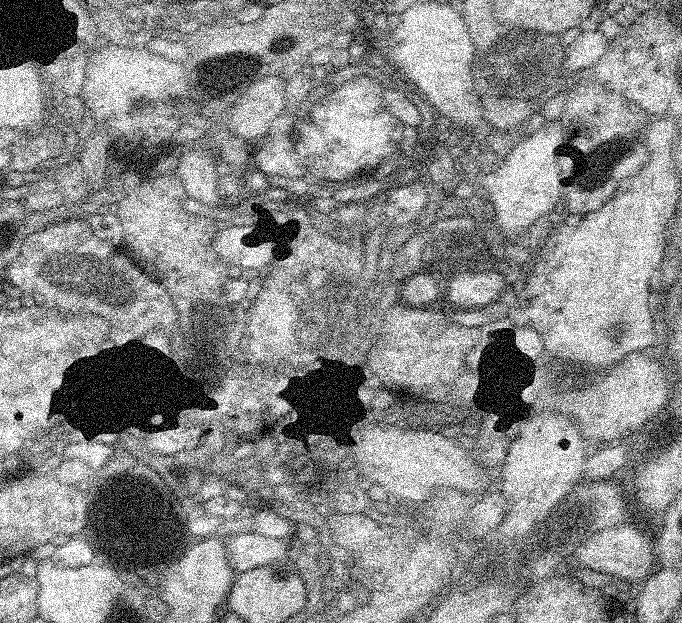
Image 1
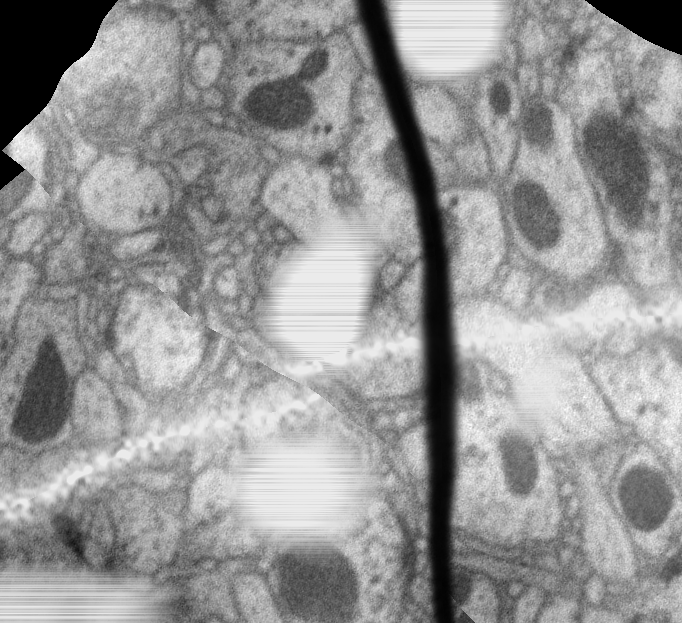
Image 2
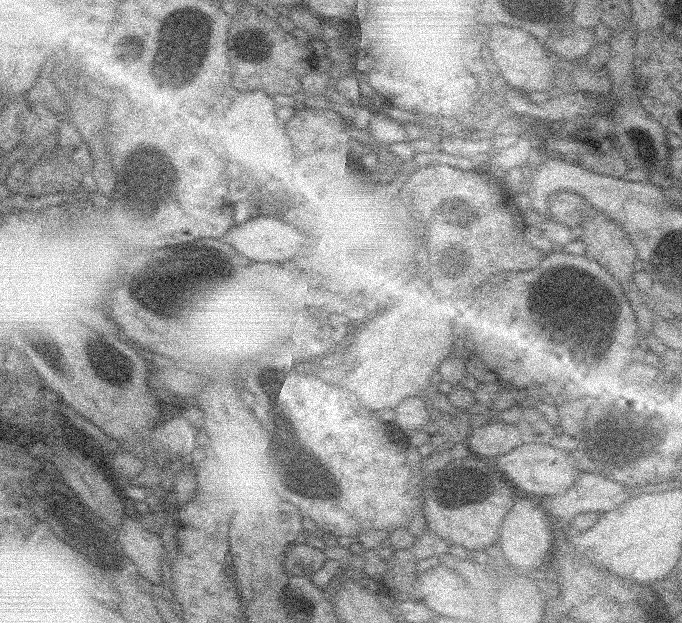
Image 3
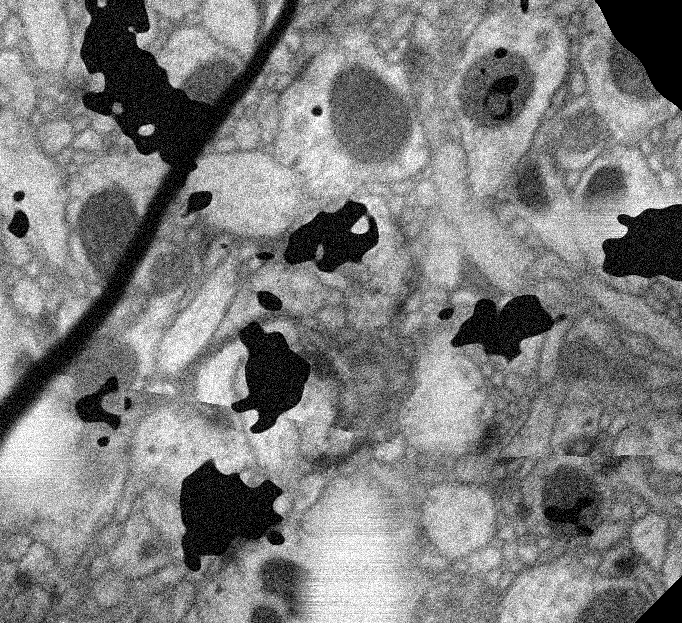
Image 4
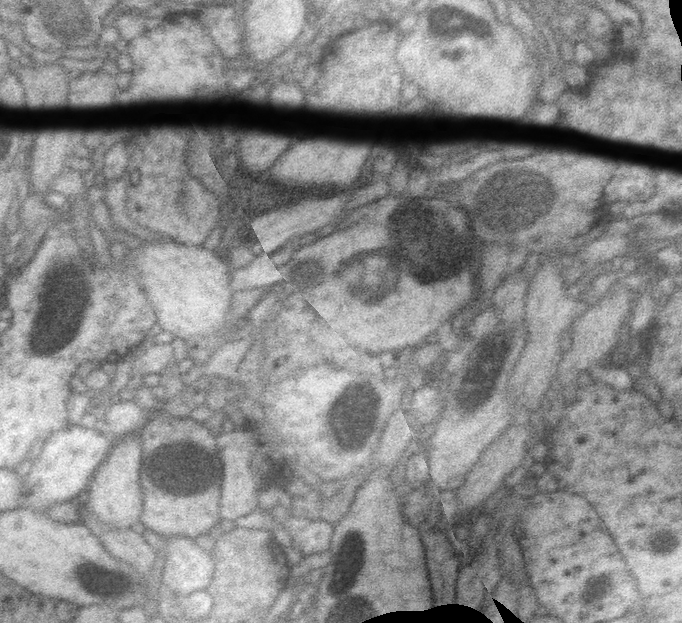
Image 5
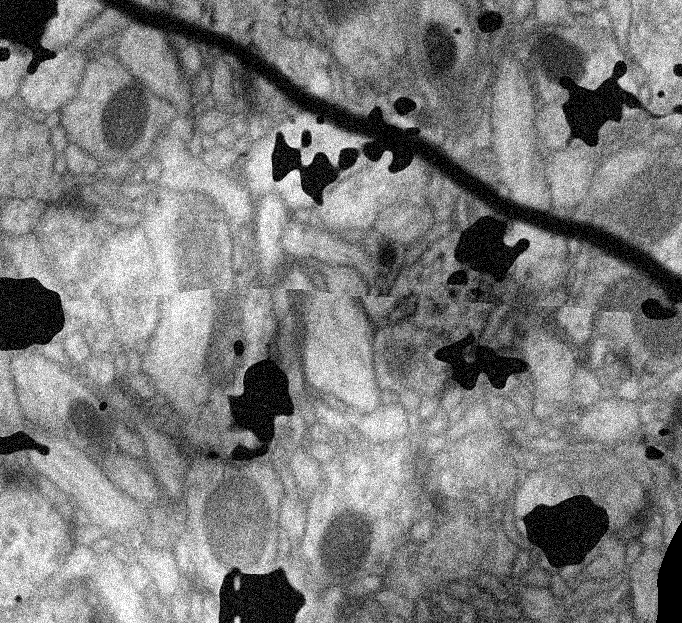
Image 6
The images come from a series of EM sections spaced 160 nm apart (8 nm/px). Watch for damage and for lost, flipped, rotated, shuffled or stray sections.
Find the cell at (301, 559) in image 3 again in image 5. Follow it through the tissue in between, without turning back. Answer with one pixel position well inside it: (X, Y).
(309, 537)

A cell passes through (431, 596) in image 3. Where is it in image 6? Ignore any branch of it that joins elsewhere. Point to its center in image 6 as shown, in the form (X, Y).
(54, 81)

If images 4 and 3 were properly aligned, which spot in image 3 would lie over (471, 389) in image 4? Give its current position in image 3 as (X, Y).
(459, 66)

